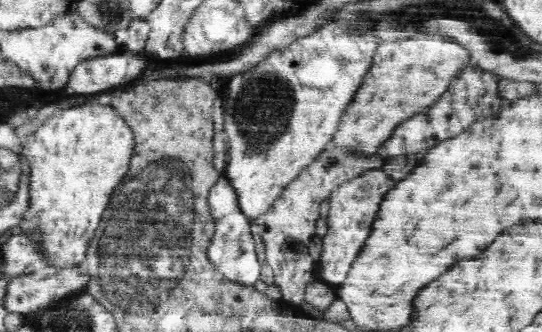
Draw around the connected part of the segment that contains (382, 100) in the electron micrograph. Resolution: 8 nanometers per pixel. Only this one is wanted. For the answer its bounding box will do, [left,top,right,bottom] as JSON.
[332,32,471,156]

